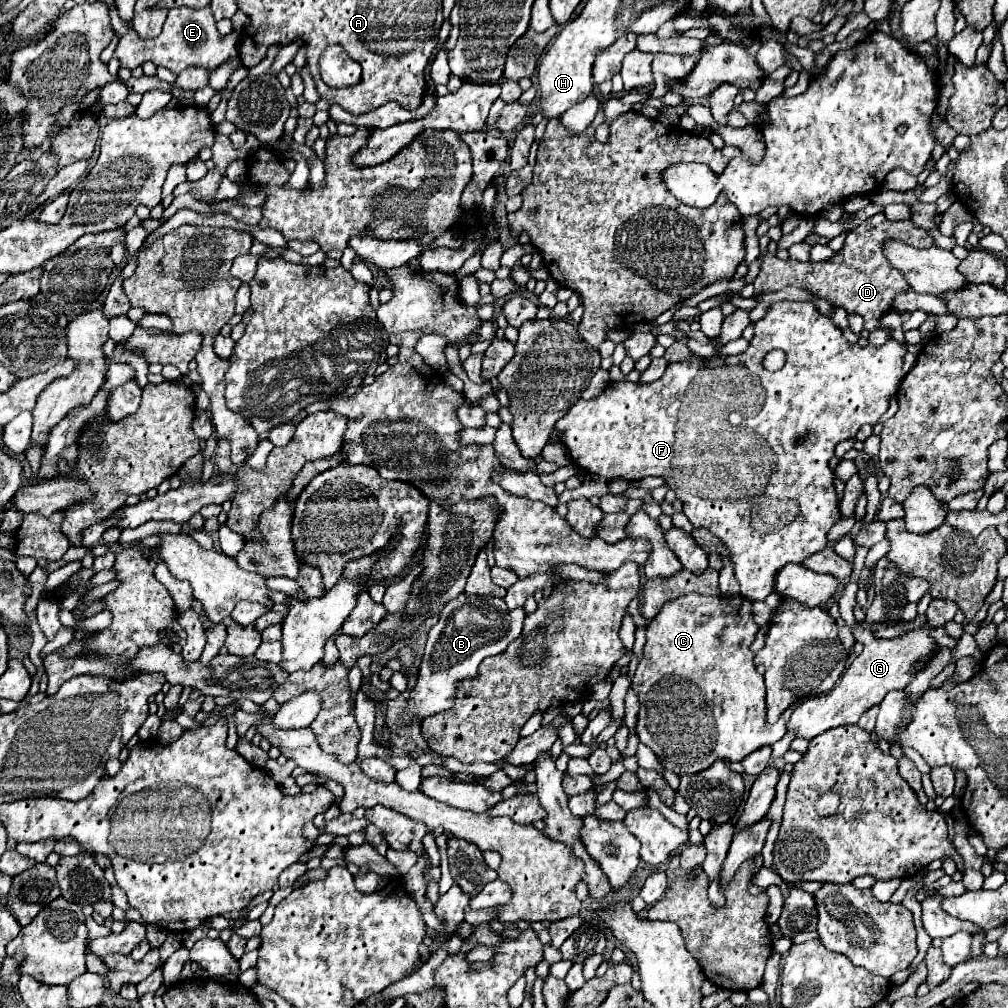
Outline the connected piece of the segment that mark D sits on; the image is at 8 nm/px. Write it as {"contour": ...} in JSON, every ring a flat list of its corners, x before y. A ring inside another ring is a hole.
{"contour":[[877,213,863,221,859,227,855,227,847,239,841,251,837,251,827,261,795,261,795,259,779,259,777,255,765,253,759,257,761,271,755,279,755,293,761,289,767,291,779,291,787,285,795,285,801,289,807,289,815,293,821,299,827,299,833,307,843,307,847,313,857,313,865,321,879,321,891,307,893,299,905,291,909,291,909,283,905,281,903,273,897,273,897,269,889,267,889,261,885,261,883,245,887,239,903,241,905,245,913,247,933,247,935,239,927,229,917,227,913,221,889,221,883,213],[893,233,893,235,887,235]]}

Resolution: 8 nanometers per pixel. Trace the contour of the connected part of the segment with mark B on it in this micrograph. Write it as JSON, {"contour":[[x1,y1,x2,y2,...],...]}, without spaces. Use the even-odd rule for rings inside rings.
{"contour":[[463,593,461,597,449,601,449,605,445,605,441,611,437,625,429,631,425,655,419,665,417,685,407,703,407,715,403,715,403,723,421,721,433,713,451,709,459,681,477,677,477,669,485,657,503,653,509,641,521,633,525,615,527,613,523,607,507,609,505,599,501,597,469,597],[505,625,507,633,501,633]]}

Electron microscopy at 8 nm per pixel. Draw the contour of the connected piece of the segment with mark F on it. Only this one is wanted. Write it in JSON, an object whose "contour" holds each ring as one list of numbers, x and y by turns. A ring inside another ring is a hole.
{"contour":[[777,301,769,307,767,315,759,321,753,323,755,335,747,347,745,353,741,355,731,355,731,357,697,357,693,355,689,361,683,363,669,363,663,377,653,381,653,383,609,383,607,389,595,397,595,399,579,399,573,409,557,421,555,431,559,433,563,445,569,449,571,459,577,467,599,475,603,479,625,479,625,481,637,481,649,475,663,477,665,483,677,493,677,497,683,501,683,513,687,519,693,523,693,527,707,527,711,533,715,533,731,551,731,559,735,563,735,577,741,585,741,595,751,599,751,601,765,601,769,593,773,593,773,577,777,569,781,569,787,563,801,563,805,557,813,555,815,551,821,551,827,545,827,531,841,519,839,513,839,497,833,487,833,471,829,467,829,459,835,455,835,445,851,439,857,435,857,431,869,423,875,425,881,415,889,407,889,397,897,391,899,383,903,381,903,357,907,353,907,343,899,343,895,339,889,339,881,347,857,347,849,345,847,339,843,337,841,329,833,325,833,321,825,315,819,313,813,301],[771,349,783,349,787,353,787,363,781,371,765,371,761,361,763,355],[809,435,809,439,801,441,799,437]]}

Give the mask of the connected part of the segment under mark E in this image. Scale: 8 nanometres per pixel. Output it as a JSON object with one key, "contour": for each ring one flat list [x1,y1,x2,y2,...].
{"contour":[[179,7,179,9,169,9,167,21,165,21,159,37,141,39,135,31,123,35,115,49,115,57,121,61,123,67,129,67,129,69,135,69,139,65,143,65,145,61,153,61,155,65,167,67,169,71,173,71,177,75,187,67,215,69,219,65,227,63,229,59,239,57,239,45,241,45,241,31,221,35,217,31,217,23,215,23,209,7,205,7,205,9]]}

